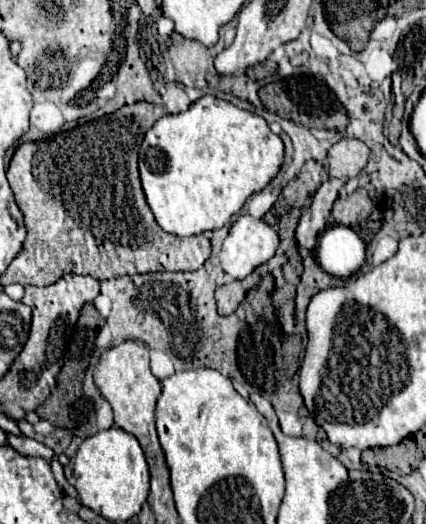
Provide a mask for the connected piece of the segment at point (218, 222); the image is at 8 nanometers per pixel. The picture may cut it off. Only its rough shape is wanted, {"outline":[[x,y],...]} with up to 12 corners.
{"outline":[[214,95],[140,145],[158,225],[220,229],[278,173],[284,143]]}

